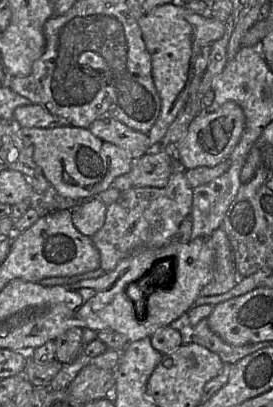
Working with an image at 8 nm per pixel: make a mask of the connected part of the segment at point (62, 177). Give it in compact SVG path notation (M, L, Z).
M72 125L55 128L19 127L20 134L33 145L33 160L57 192L68 198L86 200L110 186L114 179L131 171L132 163L116 145L102 141L88 128Z

